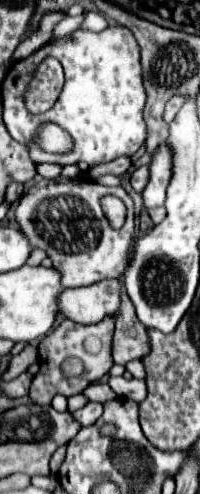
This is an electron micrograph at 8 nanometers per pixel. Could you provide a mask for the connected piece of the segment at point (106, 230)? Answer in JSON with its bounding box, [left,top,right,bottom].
[16,176,134,288]

